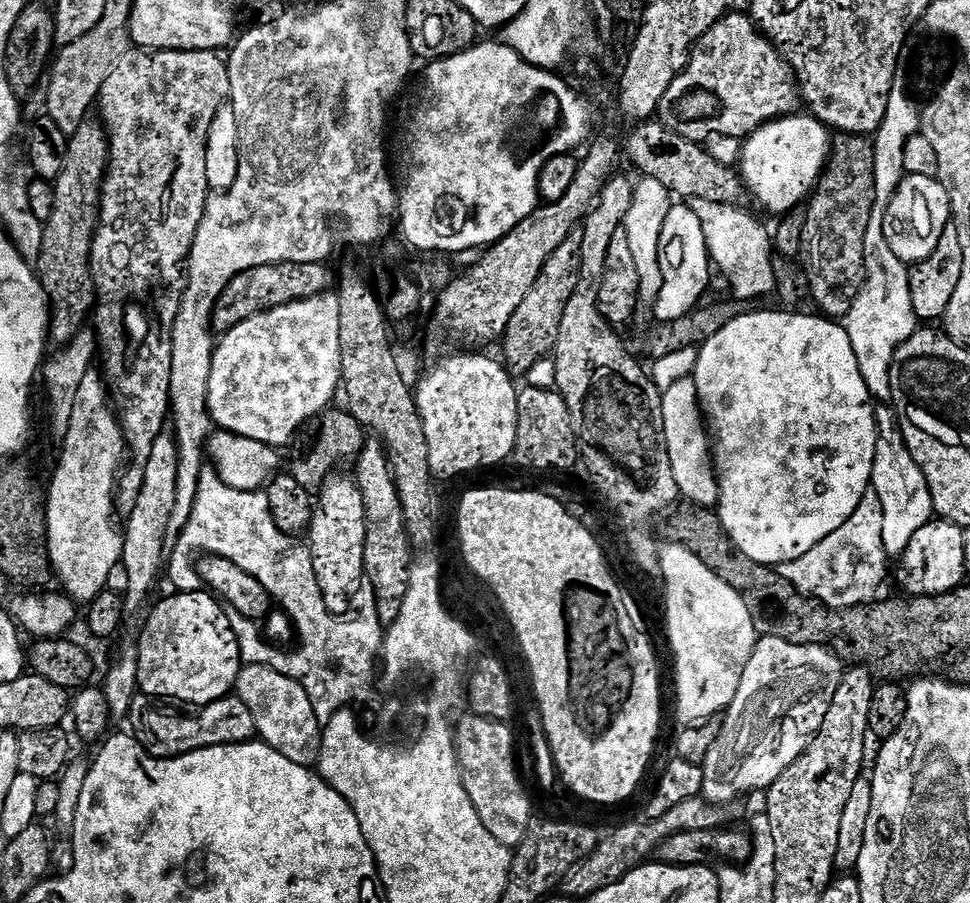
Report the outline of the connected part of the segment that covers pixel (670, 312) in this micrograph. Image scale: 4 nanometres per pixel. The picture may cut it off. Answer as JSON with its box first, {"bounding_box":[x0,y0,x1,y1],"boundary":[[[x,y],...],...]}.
{"bounding_box":[654,203,710,323],"boundary":[[[673,203],[669,217],[666,218],[661,236],[660,264],[664,285],[655,298],[654,307],[655,319],[664,323],[680,318],[696,308],[704,300],[704,287],[708,284],[710,257],[706,234],[702,234],[702,222],[698,222],[698,214],[694,214],[694,210],[687,203]]]}

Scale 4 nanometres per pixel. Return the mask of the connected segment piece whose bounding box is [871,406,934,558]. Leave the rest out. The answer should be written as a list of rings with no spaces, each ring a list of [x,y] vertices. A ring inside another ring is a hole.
[[[888,406],[876,408],[876,453],[874,454],[871,491],[876,492],[878,498],[881,499],[881,534],[884,548],[889,557],[899,558],[903,556],[910,538],[914,538],[914,534],[918,534],[918,530],[922,530],[922,526],[926,526],[933,520],[934,509],[932,507],[932,495],[926,482],[926,474],[922,474],[918,462],[914,462],[914,458],[904,441],[904,435],[900,433],[899,419],[894,415],[893,409]]]

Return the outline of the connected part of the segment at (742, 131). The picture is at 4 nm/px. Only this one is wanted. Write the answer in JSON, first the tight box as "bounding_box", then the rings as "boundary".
{"bounding_box":[659,14,802,142],"boundary":[[[726,14],[715,26],[706,30],[692,48],[686,70],[670,82],[670,88],[660,100],[659,123],[682,134],[682,138],[706,142],[711,136],[747,137],[763,124],[782,116],[793,115],[801,107],[802,97],[795,72],[772,41],[760,31],[751,15]]]}

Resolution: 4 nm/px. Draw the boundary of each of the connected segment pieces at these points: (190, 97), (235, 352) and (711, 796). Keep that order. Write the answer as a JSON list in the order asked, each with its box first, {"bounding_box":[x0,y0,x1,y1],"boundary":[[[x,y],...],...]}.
[{"bounding_box":[92,50,232,400],"boundary":[[[129,50],[119,62],[114,66],[114,70],[110,74],[110,78],[106,78],[106,82],[100,91],[100,98],[98,101],[99,119],[102,121],[107,134],[108,143],[110,145],[110,159],[108,161],[108,174],[104,177],[104,188],[100,191],[100,223],[96,230],[96,237],[92,243],[92,281],[96,283],[96,299],[98,301],[94,309],[94,328],[104,328],[104,341],[98,344],[99,351],[102,353],[102,360],[112,360],[112,368],[116,368],[116,376],[124,376],[124,380],[128,380],[128,376],[132,376],[132,384],[136,384],[136,380],[140,380],[140,376],[164,376],[164,380],[148,380],[148,384],[156,384],[156,388],[164,388],[164,396],[170,400],[170,370],[172,369],[172,331],[174,330],[174,322],[178,318],[178,310],[180,309],[180,298],[186,287],[186,265],[188,262],[188,255],[192,253],[194,246],[194,238],[198,234],[198,226],[204,217],[206,210],[206,202],[210,195],[208,187],[208,179],[206,178],[206,142],[210,138],[210,126],[216,117],[216,111],[222,107],[223,104],[229,103],[230,93],[232,87],[230,86],[230,74],[228,73],[228,66],[223,55],[216,52],[158,52],[155,50]]]},{"bounding_box":[208,294,342,450],"boundary":[[[336,294],[295,300],[258,314],[219,337],[210,370],[208,409],[213,425],[268,444],[277,450],[296,436],[308,419],[319,417],[342,388],[342,342],[340,341],[340,297]]]},{"bounding_box":[702,636,845,804],"boundary":[[[760,636],[756,641],[756,649],[752,651],[750,662],[746,662],[746,670],[742,674],[738,694],[734,694],[734,702],[730,702],[730,706],[723,713],[722,734],[718,734],[718,742],[714,742],[710,754],[706,754],[706,762],[702,766],[704,770],[704,791],[702,793],[704,799],[709,800],[712,804],[730,804],[740,798],[743,792],[756,792],[759,788],[760,791],[767,790],[808,749],[812,737],[815,736],[816,731],[820,729],[822,722],[826,718],[826,710],[830,706],[830,702],[834,702],[834,693],[838,691],[838,686],[842,682],[845,671],[845,661],[841,660],[831,648],[825,645],[795,644],[794,642],[786,642],[782,638]]]}]

